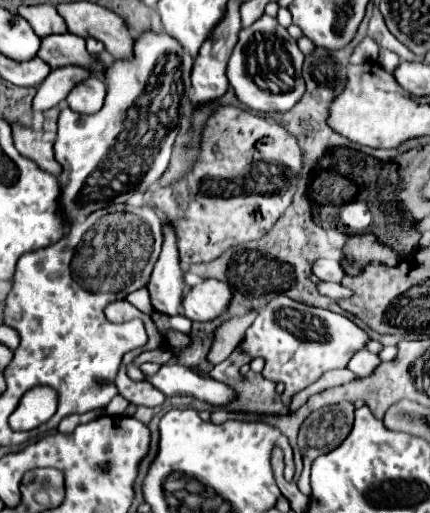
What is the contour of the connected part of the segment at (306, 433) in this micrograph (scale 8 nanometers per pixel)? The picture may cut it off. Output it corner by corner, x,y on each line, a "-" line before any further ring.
348,402
320,408
304,420
304,424
300,428
300,436
298,436
298,446
300,446
302,458
304,458
304,470
298,480
298,488
304,494
310,494
312,462
322,454
332,452
346,440
346,436
350,434
350,428
352,428
350,420
352,418
350,418

